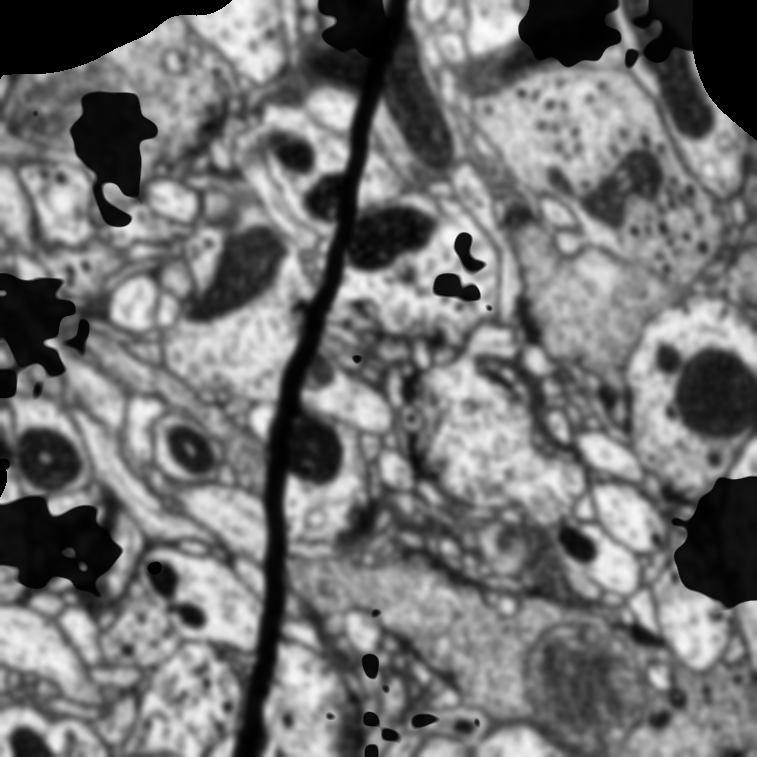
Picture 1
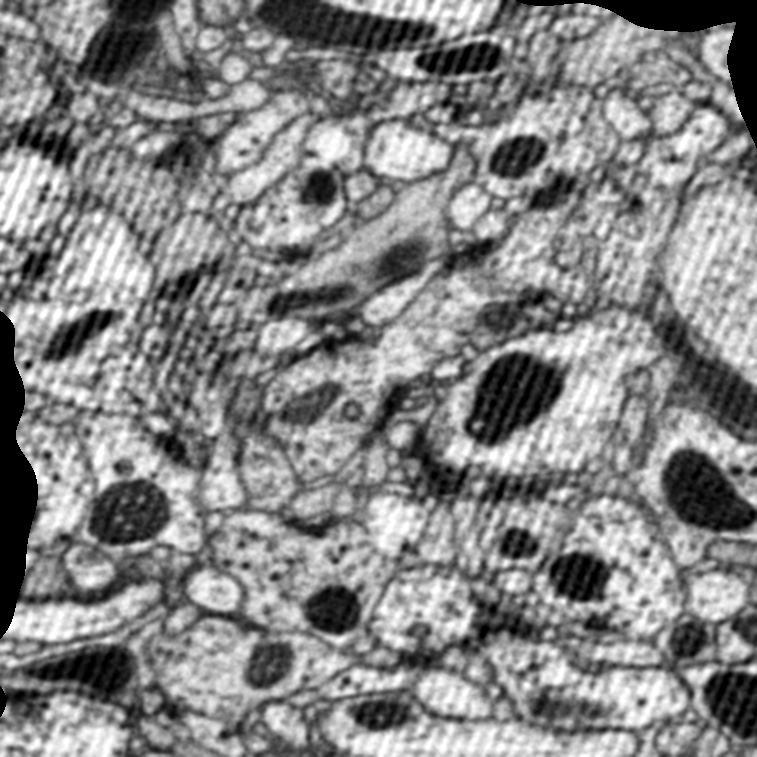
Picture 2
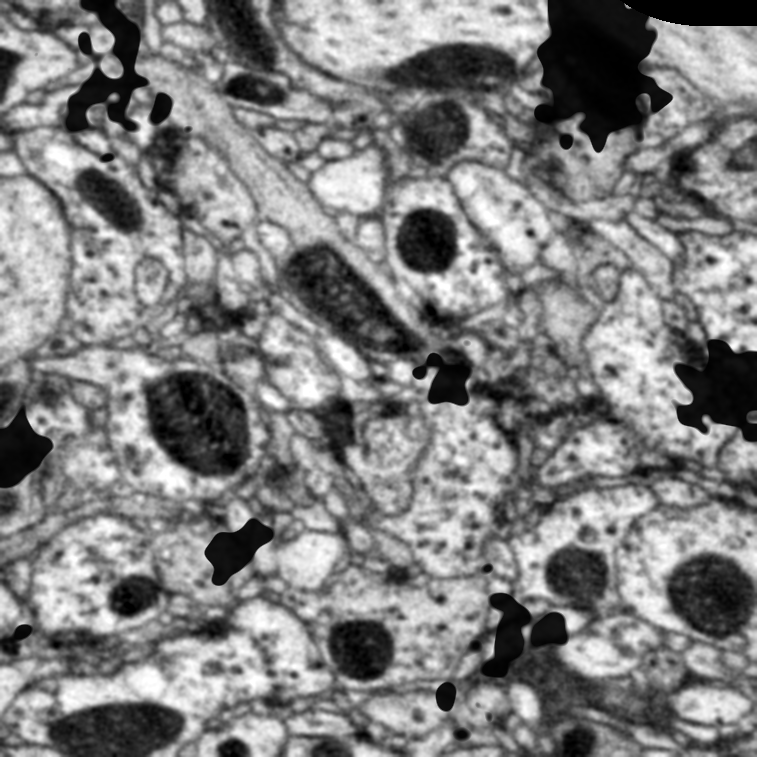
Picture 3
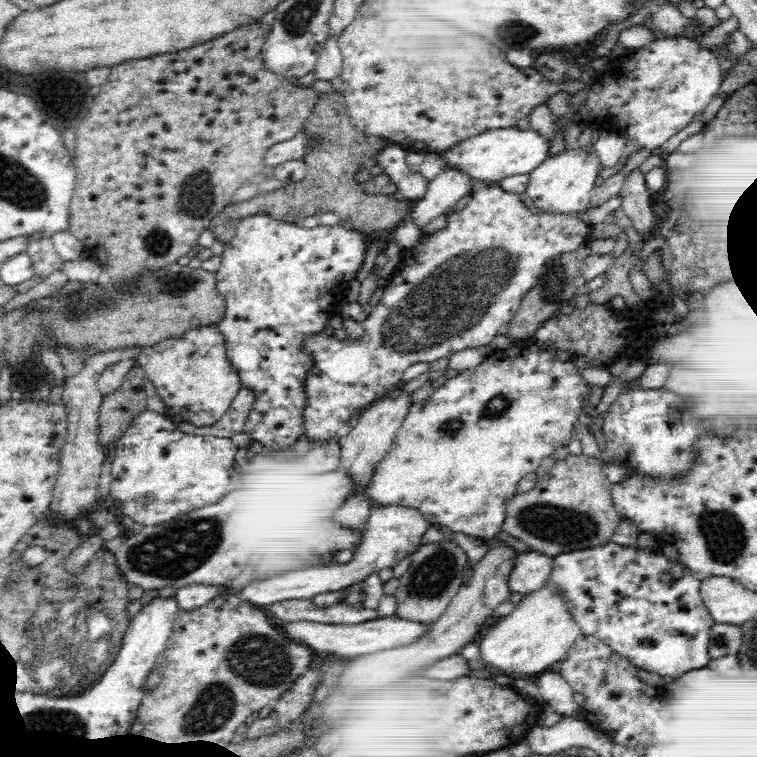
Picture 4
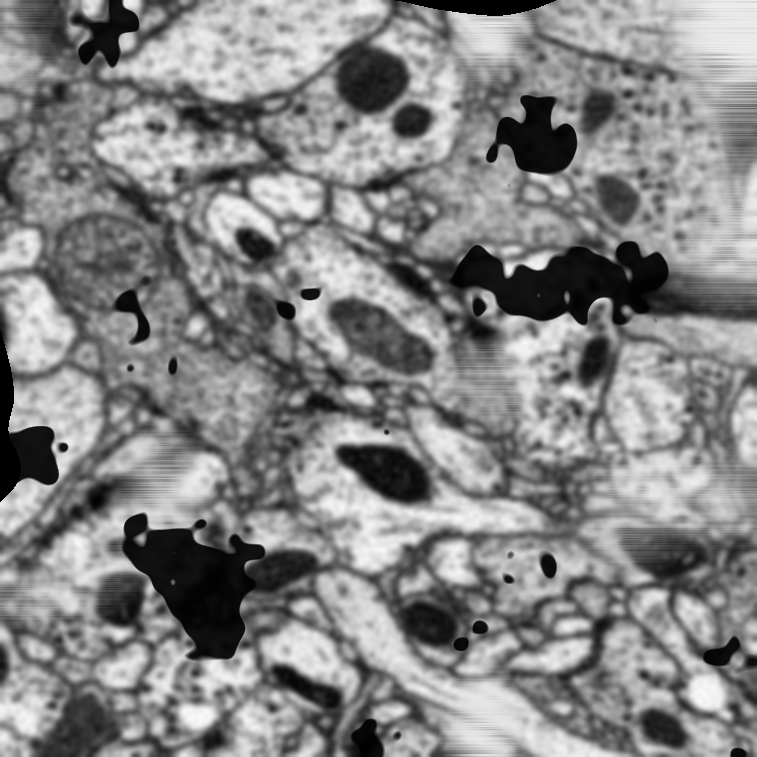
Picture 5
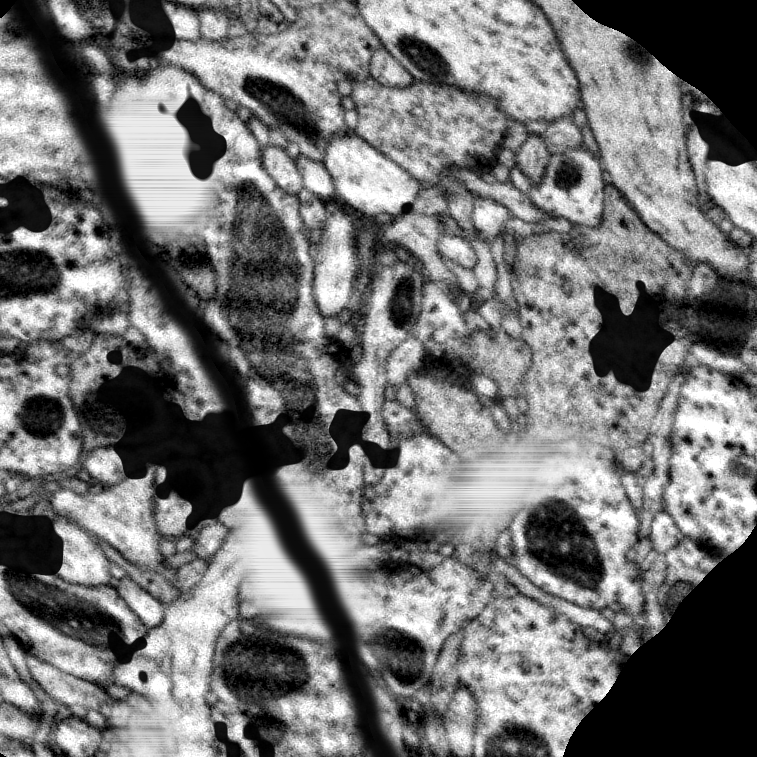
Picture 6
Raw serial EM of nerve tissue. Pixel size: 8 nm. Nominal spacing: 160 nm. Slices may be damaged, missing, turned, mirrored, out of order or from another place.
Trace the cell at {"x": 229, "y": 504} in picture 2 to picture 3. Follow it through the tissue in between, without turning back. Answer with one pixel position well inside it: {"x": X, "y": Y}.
{"x": 498, "y": 554}

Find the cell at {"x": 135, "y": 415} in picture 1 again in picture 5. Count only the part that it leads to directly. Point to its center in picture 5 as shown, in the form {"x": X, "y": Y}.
{"x": 483, "y": 657}

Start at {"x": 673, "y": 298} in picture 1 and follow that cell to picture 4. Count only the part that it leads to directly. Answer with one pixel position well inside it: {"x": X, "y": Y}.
{"x": 330, "y": 186}

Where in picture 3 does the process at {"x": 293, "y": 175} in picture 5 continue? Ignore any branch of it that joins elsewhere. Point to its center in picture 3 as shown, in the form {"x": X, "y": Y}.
{"x": 356, "y": 184}

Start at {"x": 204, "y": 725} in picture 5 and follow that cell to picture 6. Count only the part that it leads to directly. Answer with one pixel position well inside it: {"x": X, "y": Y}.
{"x": 9, "y": 410}

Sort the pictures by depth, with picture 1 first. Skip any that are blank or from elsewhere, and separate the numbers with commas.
1, 5, 4, 6, 2, 3

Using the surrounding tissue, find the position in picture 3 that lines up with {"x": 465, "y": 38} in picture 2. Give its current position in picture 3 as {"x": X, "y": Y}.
{"x": 288, "y": 72}

